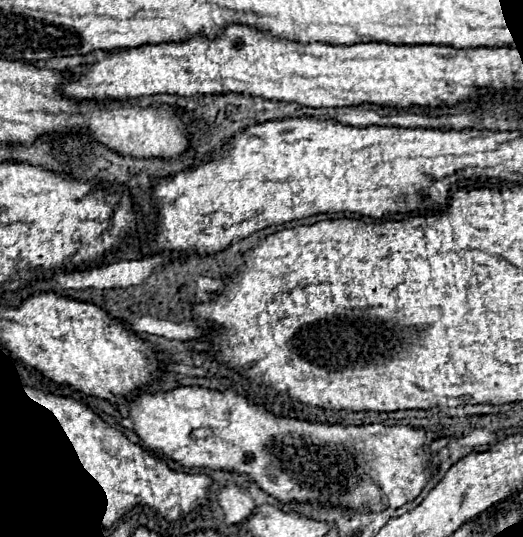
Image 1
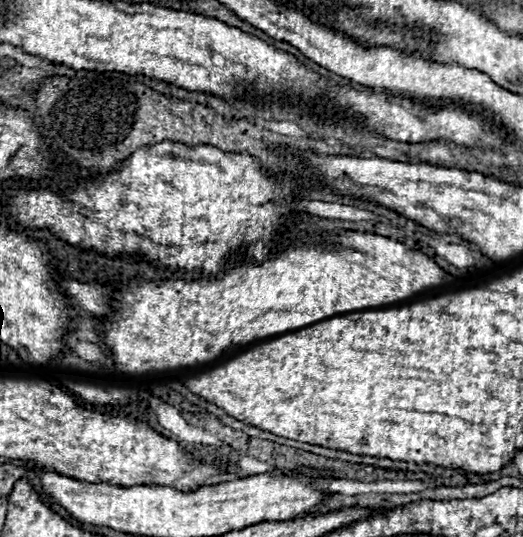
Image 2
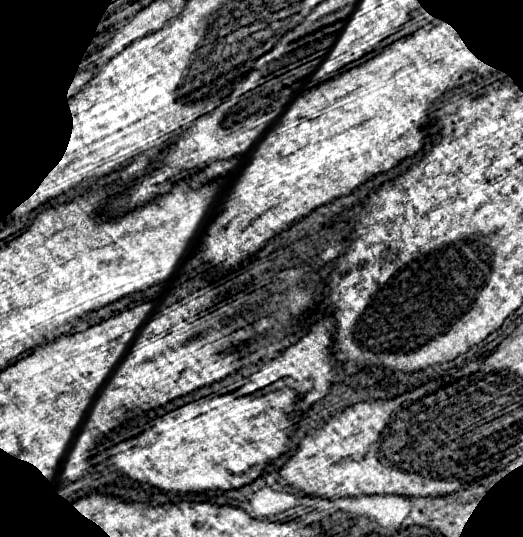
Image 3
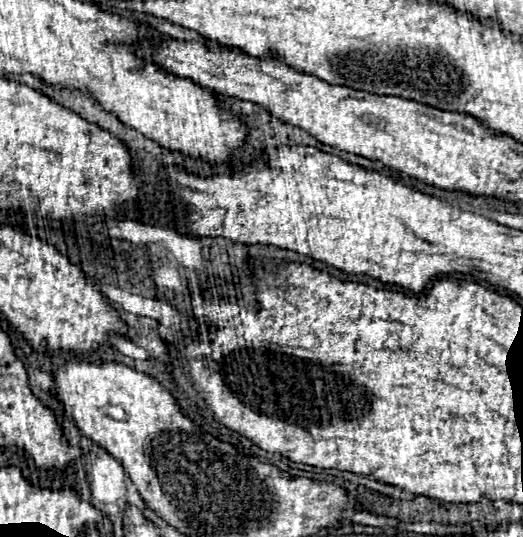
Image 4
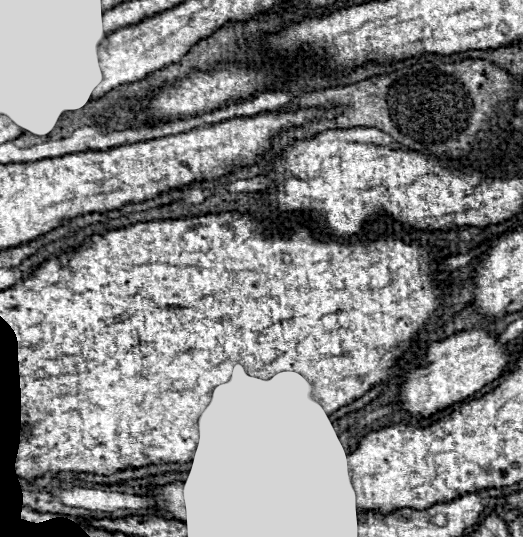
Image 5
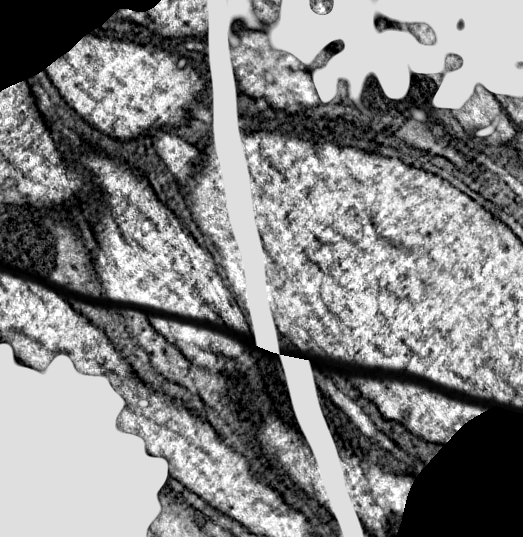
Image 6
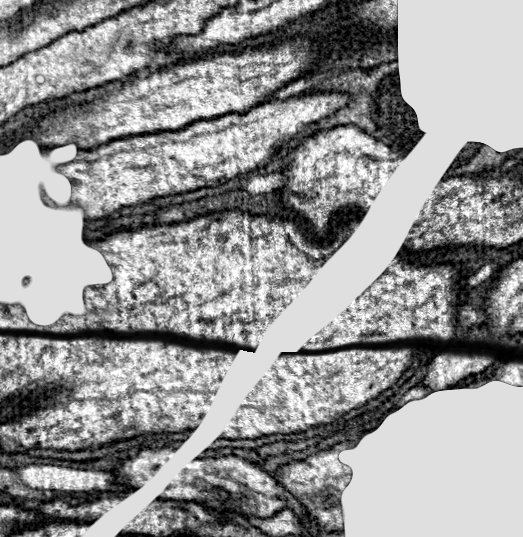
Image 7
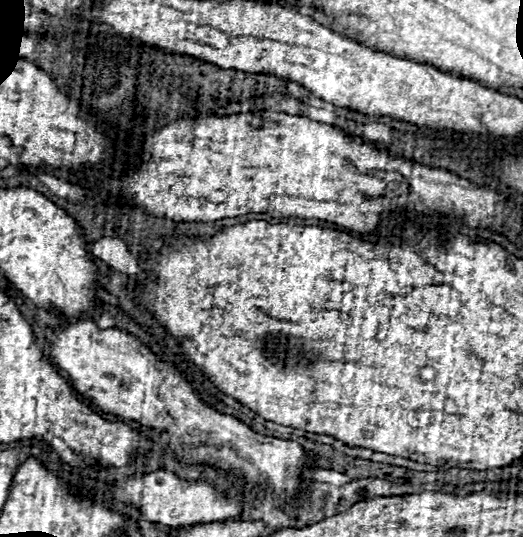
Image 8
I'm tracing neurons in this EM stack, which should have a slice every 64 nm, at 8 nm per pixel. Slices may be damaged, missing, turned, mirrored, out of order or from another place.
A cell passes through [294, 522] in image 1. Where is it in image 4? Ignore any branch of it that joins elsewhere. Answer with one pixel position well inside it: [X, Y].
[139, 532]

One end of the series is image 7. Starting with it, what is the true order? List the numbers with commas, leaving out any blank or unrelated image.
7, 5, 2, 6, 8, 1, 4, 3

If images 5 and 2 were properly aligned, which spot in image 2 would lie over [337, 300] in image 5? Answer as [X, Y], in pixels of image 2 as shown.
[194, 330]

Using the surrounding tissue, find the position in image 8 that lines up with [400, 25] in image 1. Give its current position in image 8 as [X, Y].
[452, 56]

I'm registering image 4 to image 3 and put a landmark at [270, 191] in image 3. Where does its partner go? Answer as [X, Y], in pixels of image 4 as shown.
[296, 212]

